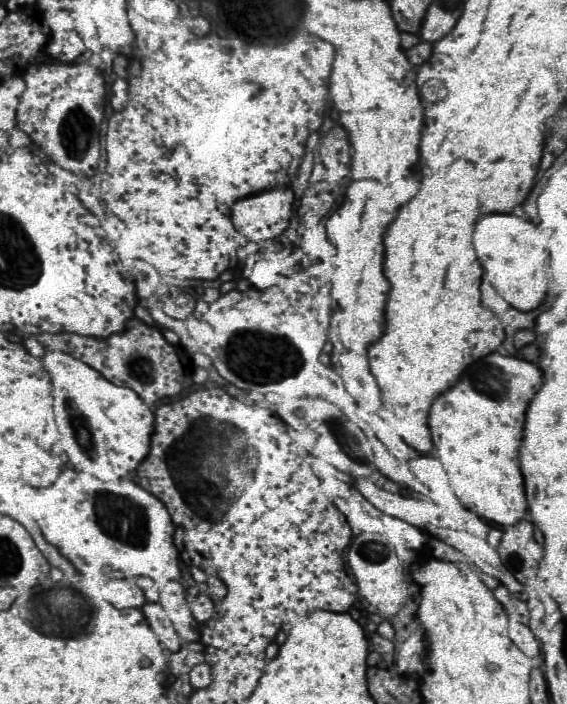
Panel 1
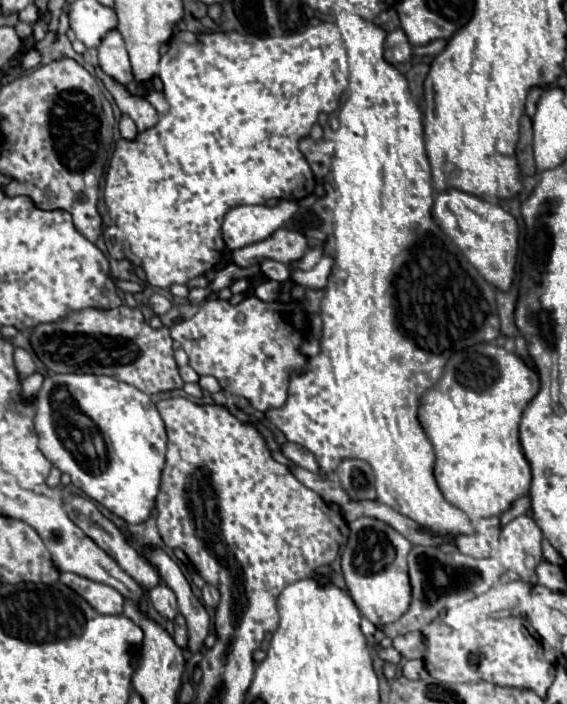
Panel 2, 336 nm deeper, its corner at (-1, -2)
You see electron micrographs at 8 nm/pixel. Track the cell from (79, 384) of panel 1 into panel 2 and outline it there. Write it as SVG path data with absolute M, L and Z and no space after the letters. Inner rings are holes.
M52 374L44 380L36 396L34 424L42 454L60 472L70 474L76 488L128 524L142 524L148 520L156 504L160 474L166 460L166 430L150 396L110 376Z

